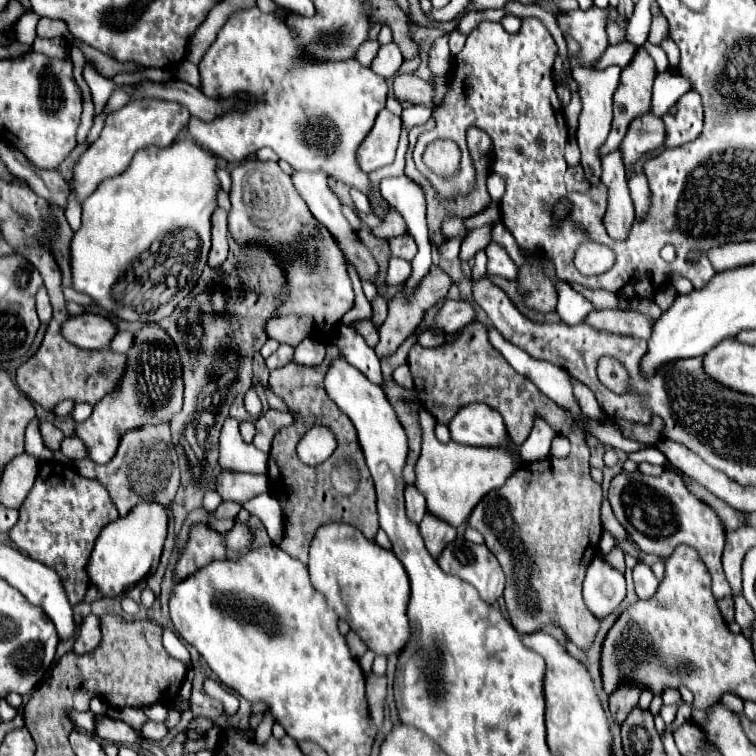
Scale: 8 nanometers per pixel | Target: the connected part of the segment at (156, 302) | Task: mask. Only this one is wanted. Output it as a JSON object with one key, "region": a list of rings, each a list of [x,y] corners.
{"region":[[[192,140],[172,142],[168,148],[154,148],[154,146],[150,146],[150,148],[144,148],[144,150],[136,152],[136,156],[132,158],[130,166],[124,170],[124,174],[104,180],[82,202],[82,226],[74,234],[74,240],[72,240],[72,246],[70,246],[72,248],[72,284],[74,284],[74,290],[88,294],[100,308],[104,308],[106,312],[118,316],[120,320],[160,322],[162,318],[170,316],[172,310],[178,306],[178,302],[188,296],[188,292],[192,290],[194,282],[200,278],[202,268],[208,262],[208,252],[210,252],[210,216],[214,214],[214,208],[218,208],[216,194],[220,190],[220,180],[216,176],[216,170],[218,170],[216,156],[212,156],[210,152],[204,152],[204,148],[198,148],[198,144],[194,144]]]}

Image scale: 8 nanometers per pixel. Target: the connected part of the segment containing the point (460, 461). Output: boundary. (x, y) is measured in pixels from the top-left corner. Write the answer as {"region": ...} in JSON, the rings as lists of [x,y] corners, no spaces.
{"region":[[[420,410],[420,426],[422,426],[422,454],[418,458],[416,464],[416,486],[418,490],[424,494],[426,504],[428,504],[428,512],[446,520],[452,526],[460,526],[468,520],[472,508],[490,492],[500,488],[502,484],[506,484],[506,480],[522,466],[522,460],[518,456],[514,456],[514,452],[518,454],[518,446],[514,442],[510,442],[510,448],[474,448],[474,446],[462,446],[456,442],[448,442],[442,444],[436,440],[434,436],[434,420],[426,418],[426,410]]]}

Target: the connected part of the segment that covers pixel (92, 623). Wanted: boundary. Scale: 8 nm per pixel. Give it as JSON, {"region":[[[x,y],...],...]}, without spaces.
{"region":[[[90,614],[88,618],[84,618],[82,626],[80,626],[80,634],[74,642],[74,652],[76,654],[88,654],[92,650],[98,648],[102,636],[100,636],[100,618]]]}

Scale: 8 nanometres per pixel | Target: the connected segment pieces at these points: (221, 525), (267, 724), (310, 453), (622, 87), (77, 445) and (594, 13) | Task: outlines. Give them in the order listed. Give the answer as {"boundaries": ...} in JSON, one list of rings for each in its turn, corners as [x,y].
{"boundaries":[[[[208,514],[208,522],[220,534],[226,534],[226,532],[230,532],[230,528],[234,528],[234,520],[216,520],[212,514]]],[[[264,712],[262,724],[256,728],[256,738],[258,738],[260,742],[264,742],[266,738],[272,736],[272,724],[274,724],[274,716],[270,716],[270,712]]],[[[312,426],[298,442],[298,458],[308,466],[318,466],[336,450],[336,436],[326,426]]],[[[640,46],[632,58],[632,62],[622,70],[622,78],[620,78],[620,84],[618,84],[618,90],[614,92],[613,96],[613,120],[612,130],[608,134],[608,140],[604,142],[604,146],[600,148],[600,156],[606,156],[610,152],[614,152],[626,130],[628,130],[628,124],[632,120],[636,120],[638,116],[650,112],[650,96],[652,96],[652,84],[654,84],[654,78],[656,78],[656,68],[654,68],[654,60],[652,56],[646,52],[644,46]]],[[[74,436],[62,440],[60,452],[62,452],[66,458],[70,458],[70,460],[74,460],[74,458],[86,458],[86,448],[84,448],[84,444],[82,444],[78,438],[74,438]]],[[[592,6],[590,10],[574,10],[574,12],[564,12],[558,18],[558,26],[562,30],[568,30],[572,38],[578,40],[582,46],[582,52],[578,58],[568,58],[570,66],[582,64],[582,66],[592,66],[602,52],[608,48],[608,36],[606,36],[606,10],[600,10]]]]}

